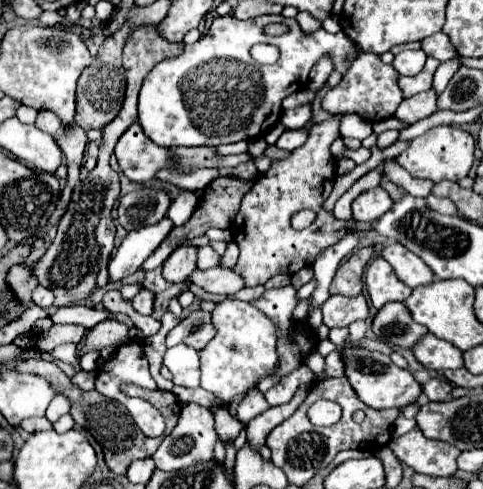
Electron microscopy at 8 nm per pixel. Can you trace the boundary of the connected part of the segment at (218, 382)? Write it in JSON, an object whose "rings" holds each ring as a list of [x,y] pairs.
{"rings":[[[223,299],[221,303],[215,305],[211,311],[211,321],[213,327],[217,329],[215,337],[209,341],[205,349],[199,351],[201,357],[201,387],[211,391],[223,401],[231,401],[231,397],[249,391],[257,381],[261,381],[277,363],[277,327],[265,313],[259,313],[259,309],[247,301],[239,299]]]}

